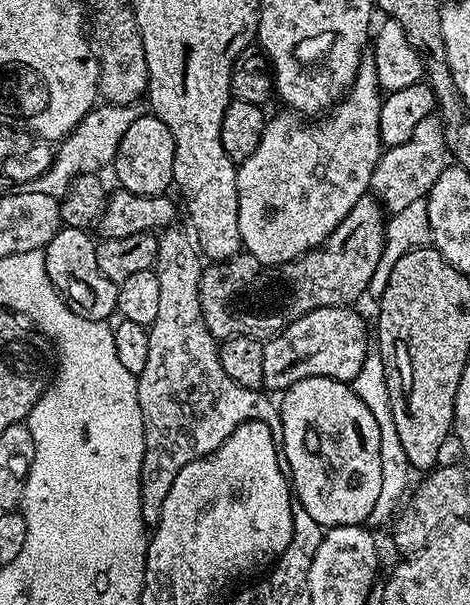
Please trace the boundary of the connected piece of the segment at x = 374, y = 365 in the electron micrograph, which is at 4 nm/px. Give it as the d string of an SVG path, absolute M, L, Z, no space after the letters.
M373 350L365 357L359 374L351 381L351 387L355 394L359 394L363 406L367 406L367 410L371 410L371 414L375 414L375 422L379 422L379 438L381 439L379 458L383 462L383 482L379 489L379 499L375 502L375 510L371 510L368 523L370 525L381 524L390 515L389 520L398 511L402 501L406 499L411 488L411 483L409 484L411 469L407 462L407 454L403 451L403 442L399 442L399 430L395 430L395 418L391 418L385 362L382 360L380 352Z

